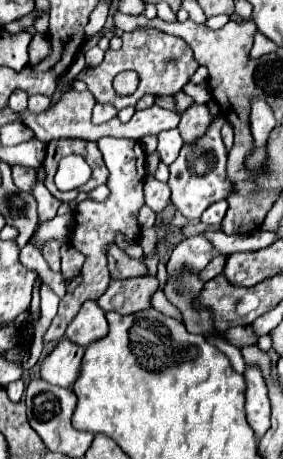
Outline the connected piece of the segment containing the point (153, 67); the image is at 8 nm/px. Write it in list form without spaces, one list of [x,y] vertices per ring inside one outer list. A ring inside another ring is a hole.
[[[145,28],[145,30],[133,30],[123,34],[123,46],[119,50],[107,50],[105,60],[97,68],[83,68],[75,80],[83,80],[87,84],[87,90],[95,96],[99,104],[113,104],[117,110],[125,106],[135,106],[137,100],[145,94],[153,96],[173,96],[177,94],[189,78],[197,70],[197,62],[193,60],[191,48],[177,36],[169,36],[161,30]],[[123,68],[133,68],[139,74],[139,88],[131,96],[119,96],[113,90],[113,78],[123,72]]]

